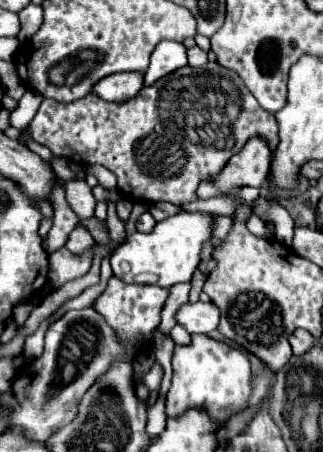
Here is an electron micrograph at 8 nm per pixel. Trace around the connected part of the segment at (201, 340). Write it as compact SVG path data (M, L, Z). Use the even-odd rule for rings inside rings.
M204 333L192 335L188 345L176 345L172 355L172 387L166 395L166 415L180 417L188 409L202 409L216 425L224 425L232 415L246 409L252 397L252 367L244 351Z

